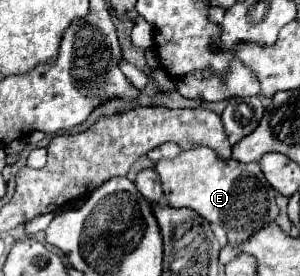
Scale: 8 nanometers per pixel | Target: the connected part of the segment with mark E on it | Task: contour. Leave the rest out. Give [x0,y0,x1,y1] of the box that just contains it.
[155,146,279,246]

